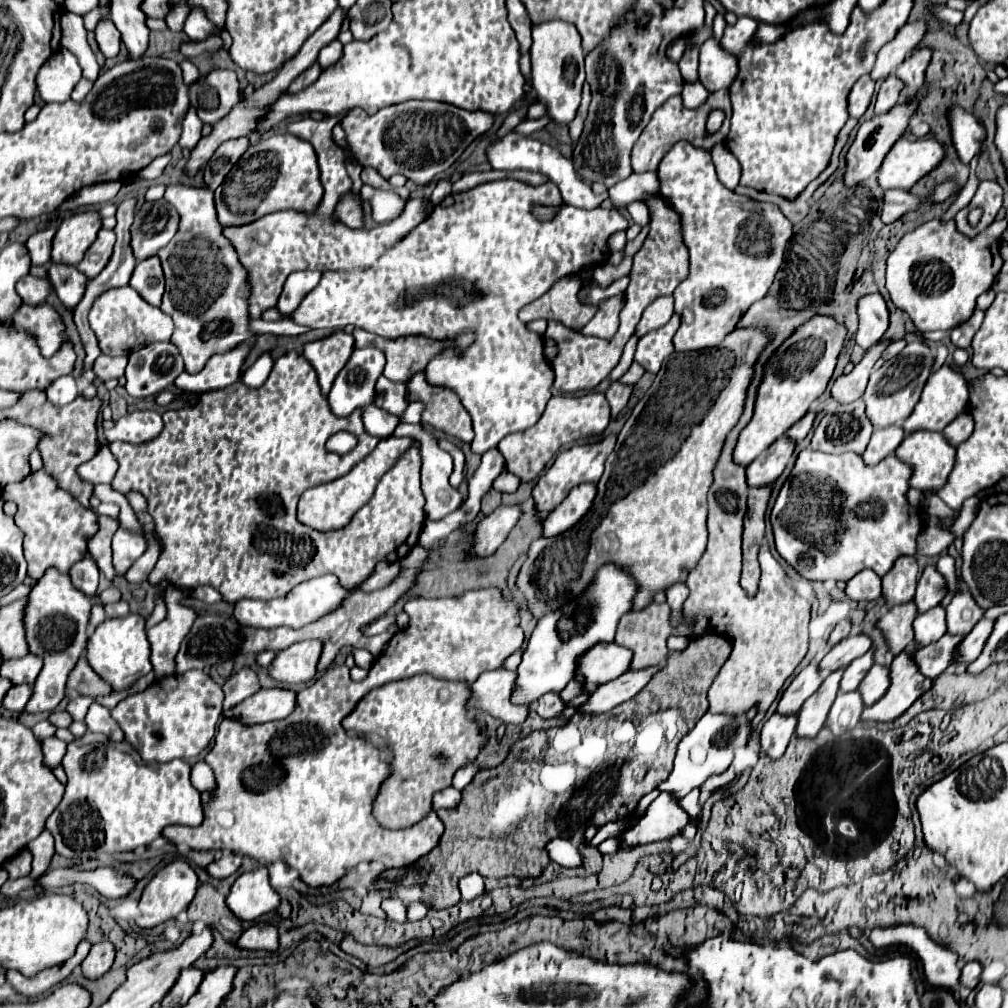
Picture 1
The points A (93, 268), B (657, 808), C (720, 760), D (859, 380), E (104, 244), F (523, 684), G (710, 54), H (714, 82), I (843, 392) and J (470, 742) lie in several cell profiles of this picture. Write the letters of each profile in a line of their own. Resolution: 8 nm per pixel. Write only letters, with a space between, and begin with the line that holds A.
A E
B
C
D I
F
G H
J

